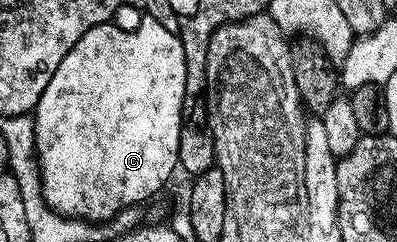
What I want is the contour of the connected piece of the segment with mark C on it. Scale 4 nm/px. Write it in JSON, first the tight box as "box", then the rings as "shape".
{"box":[34,16,186,223],"shape":[[[141,16],[140,26],[132,29],[127,33],[124,29],[119,29],[116,23],[105,23],[94,26],[90,31],[86,31],[86,35],[82,35],[82,39],[78,39],[78,43],[74,43],[74,47],[62,59],[62,63],[58,63],[58,71],[54,71],[54,75],[50,79],[50,83],[46,83],[46,91],[42,91],[42,99],[36,105],[34,110],[34,120],[36,122],[36,157],[40,161],[40,178],[42,179],[42,191],[46,203],[54,211],[58,211],[67,217],[81,217],[84,221],[93,223],[106,223],[118,211],[122,211],[131,205],[139,205],[147,202],[147,197],[152,197],[168,180],[172,177],[172,172],[177,172],[180,160],[178,159],[178,147],[180,146],[180,124],[182,123],[182,103],[184,102],[184,92],[186,91],[186,59],[182,51],[182,43],[179,36],[170,31],[166,31],[166,27],[162,27],[162,23],[155,21],[153,17]]]}

